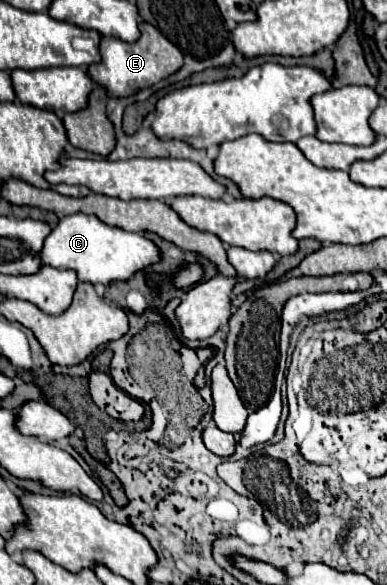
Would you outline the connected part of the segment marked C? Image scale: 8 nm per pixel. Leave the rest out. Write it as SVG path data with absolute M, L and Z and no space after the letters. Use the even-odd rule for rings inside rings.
M71 214L61 218L53 232L45 238L41 258L47 266L75 270L81 282L109 286L111 282L127 282L135 272L161 262L161 250L139 232L109 226L97 216Z

